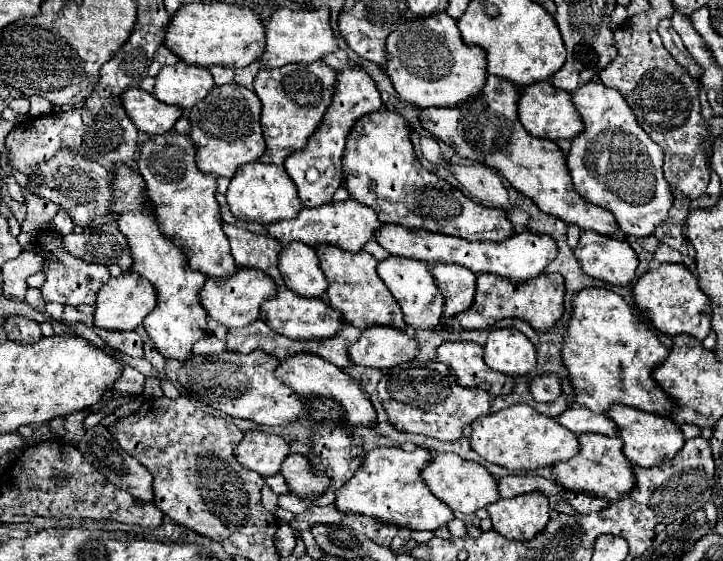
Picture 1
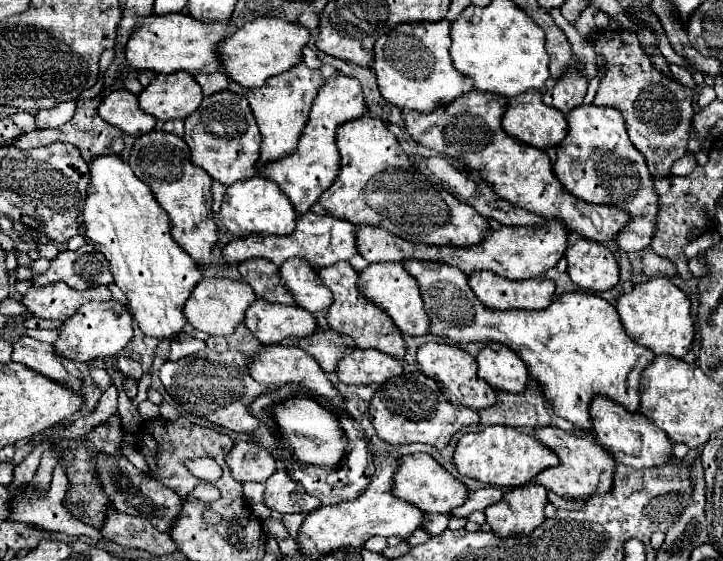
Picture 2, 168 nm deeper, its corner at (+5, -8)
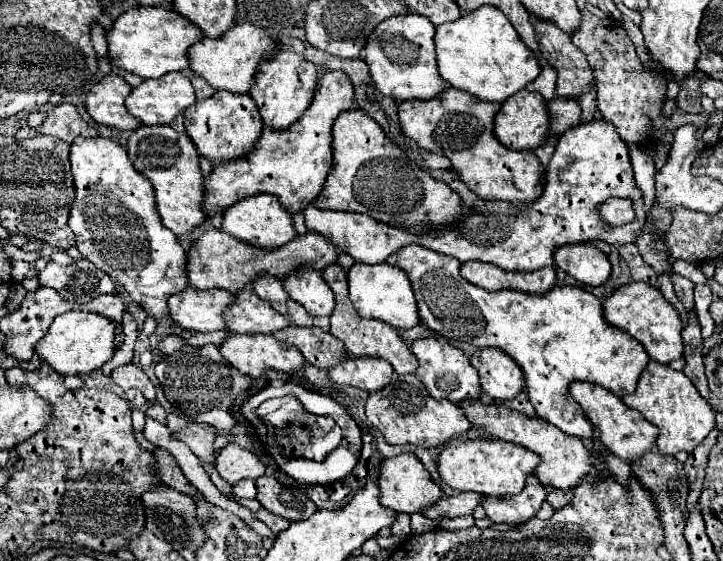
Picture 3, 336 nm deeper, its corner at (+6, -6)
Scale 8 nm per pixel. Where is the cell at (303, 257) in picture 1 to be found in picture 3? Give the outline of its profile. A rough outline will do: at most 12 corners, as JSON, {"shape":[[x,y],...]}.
{"shape":[[297,270],[285,292],[311,316],[329,316],[335,298],[317,270]]}

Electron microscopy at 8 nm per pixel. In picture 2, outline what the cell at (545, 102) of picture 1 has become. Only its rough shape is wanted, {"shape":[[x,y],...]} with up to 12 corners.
{"shape":[[542,92],[510,98],[502,126],[540,150],[566,138],[566,116]]}

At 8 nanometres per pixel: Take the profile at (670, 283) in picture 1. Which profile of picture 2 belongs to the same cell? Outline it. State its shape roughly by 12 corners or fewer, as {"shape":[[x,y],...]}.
{"shape":[[666,278],[618,298],[626,334],[656,356],[696,340],[692,300]]}

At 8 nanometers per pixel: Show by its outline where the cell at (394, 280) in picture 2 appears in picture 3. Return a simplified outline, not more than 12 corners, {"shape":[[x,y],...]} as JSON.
{"shape":[[355,262],[349,298],[361,318],[419,324],[401,268]]}

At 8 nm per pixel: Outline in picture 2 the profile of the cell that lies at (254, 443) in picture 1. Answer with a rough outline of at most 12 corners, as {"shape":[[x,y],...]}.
{"shape":[[236,440],[226,464],[238,482],[266,482],[276,460],[256,442]]}

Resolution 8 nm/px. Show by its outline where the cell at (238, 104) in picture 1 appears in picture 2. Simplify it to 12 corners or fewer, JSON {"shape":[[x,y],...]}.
{"shape":[[206,96],[184,120],[192,164],[230,186],[256,174],[244,96]]}

